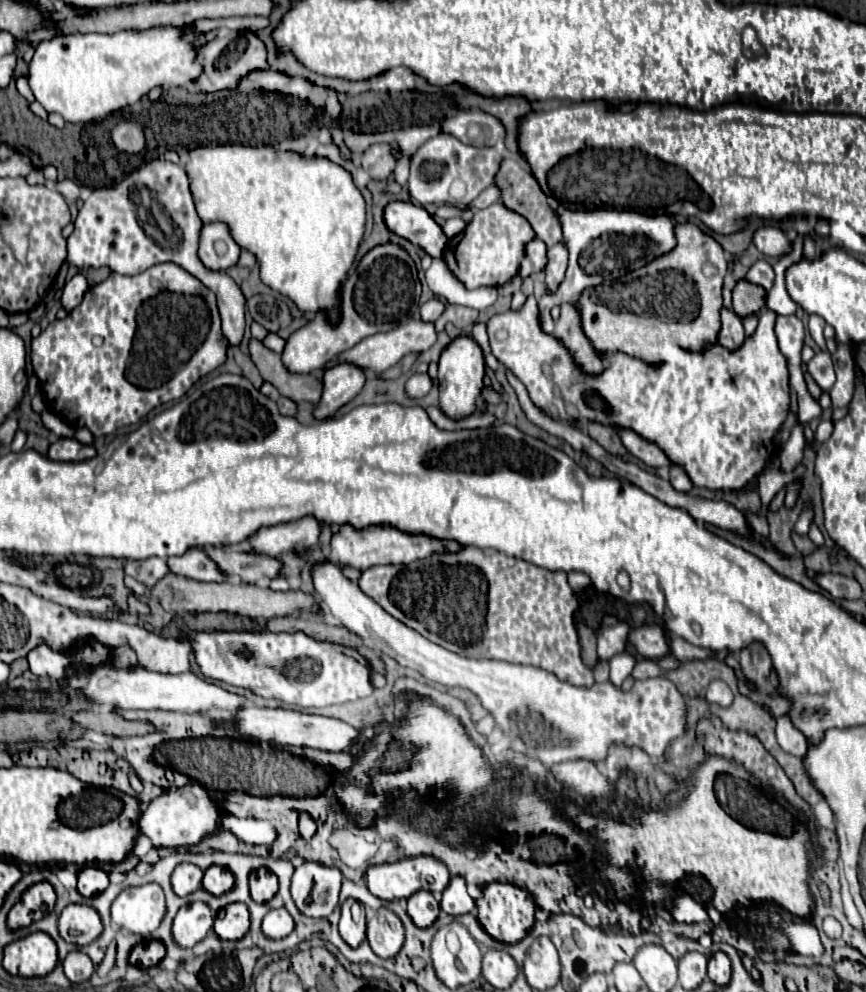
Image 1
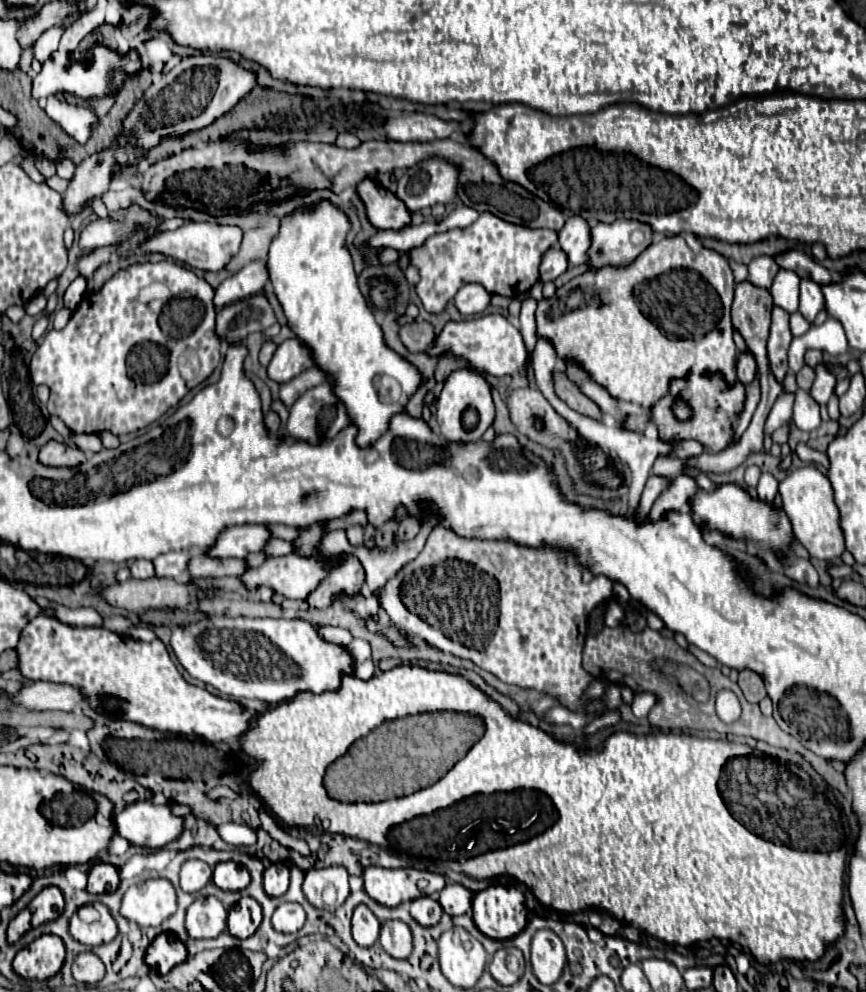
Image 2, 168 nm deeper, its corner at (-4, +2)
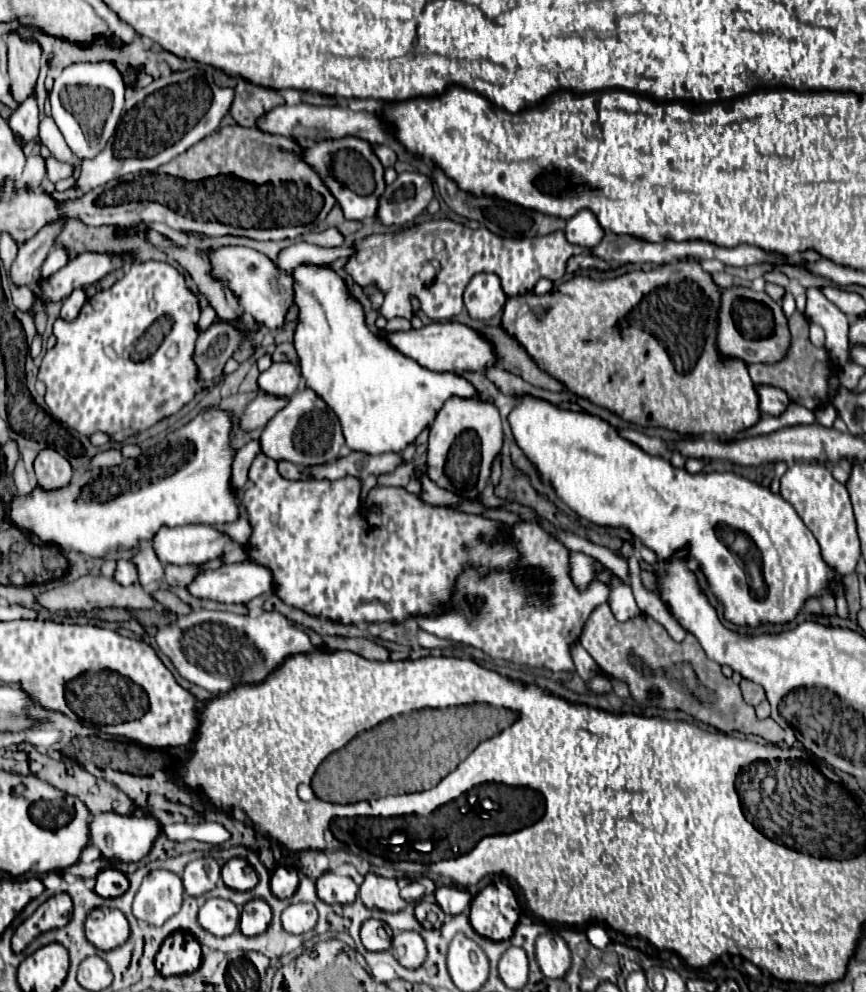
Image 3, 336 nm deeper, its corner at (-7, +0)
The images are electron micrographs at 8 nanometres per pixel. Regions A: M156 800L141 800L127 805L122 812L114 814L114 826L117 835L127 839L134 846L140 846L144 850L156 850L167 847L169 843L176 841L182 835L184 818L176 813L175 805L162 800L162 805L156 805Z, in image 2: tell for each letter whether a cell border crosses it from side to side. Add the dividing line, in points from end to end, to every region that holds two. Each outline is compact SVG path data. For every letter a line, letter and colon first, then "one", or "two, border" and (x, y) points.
A: one

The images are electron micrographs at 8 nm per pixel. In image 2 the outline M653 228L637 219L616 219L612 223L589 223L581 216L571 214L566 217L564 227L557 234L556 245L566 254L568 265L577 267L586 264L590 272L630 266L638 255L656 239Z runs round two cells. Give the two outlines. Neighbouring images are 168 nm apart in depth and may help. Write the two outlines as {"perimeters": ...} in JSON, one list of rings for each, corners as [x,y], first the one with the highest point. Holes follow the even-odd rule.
{"perimeters":[[[[581,216],[566,217],[564,227],[557,234],[556,245],[566,254],[568,265],[577,267],[586,262],[586,251],[590,246],[590,223]]],[[[616,219],[612,223],[590,223],[590,246],[586,251],[586,264],[590,272],[630,266],[638,255],[653,243],[657,235],[653,228],[637,219]]]]}

